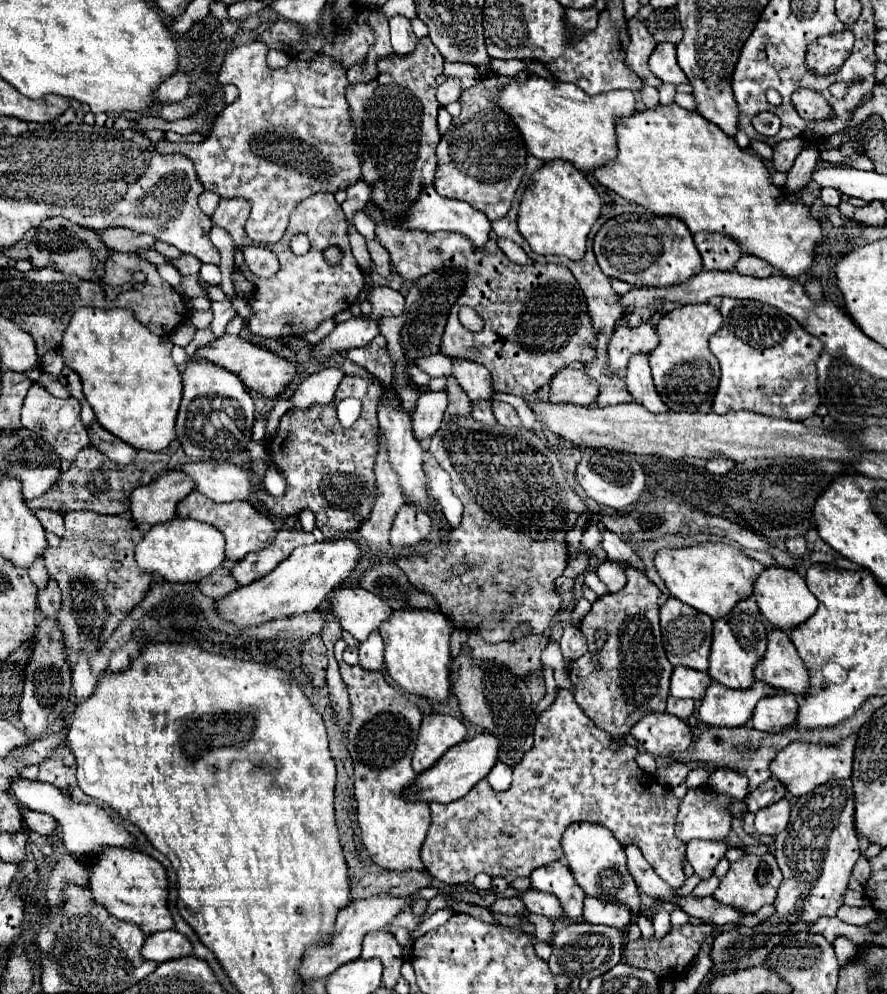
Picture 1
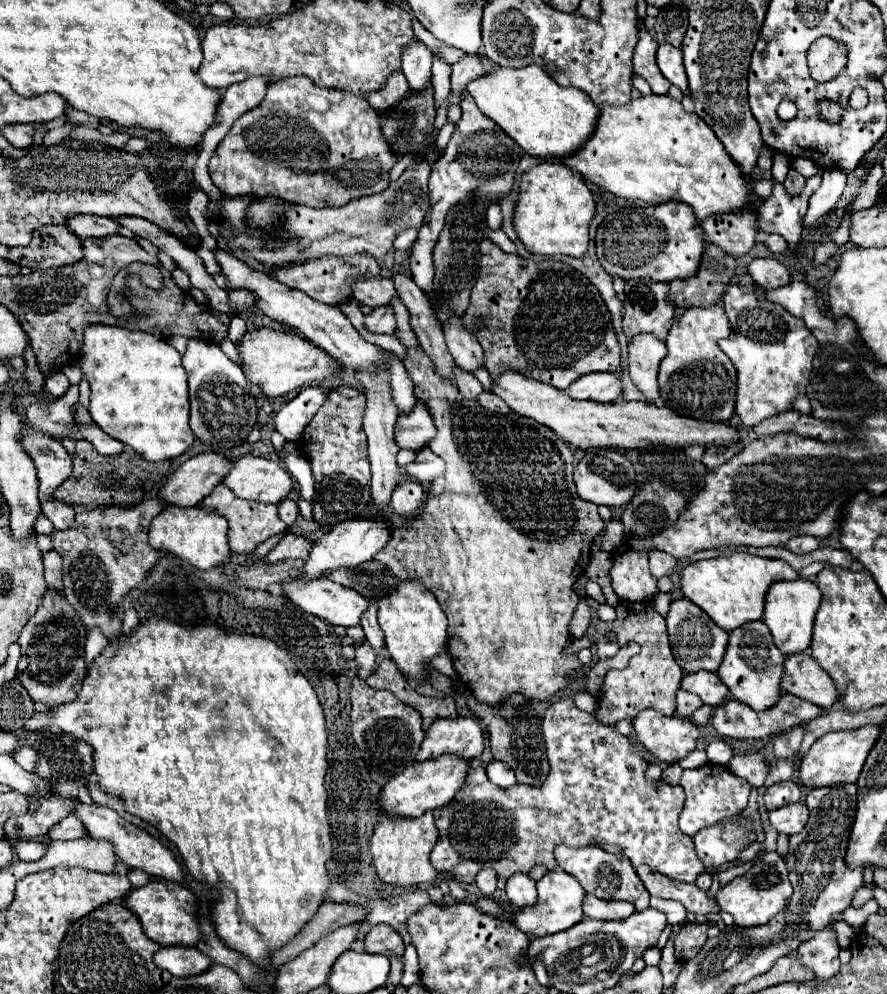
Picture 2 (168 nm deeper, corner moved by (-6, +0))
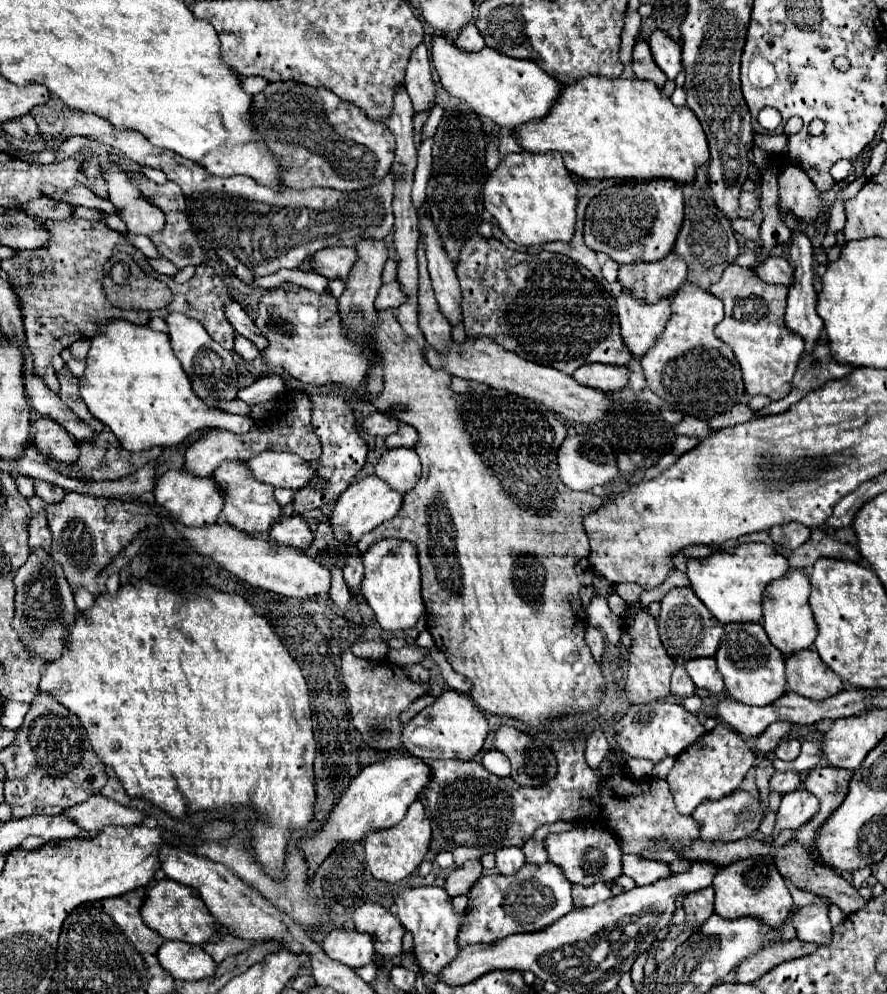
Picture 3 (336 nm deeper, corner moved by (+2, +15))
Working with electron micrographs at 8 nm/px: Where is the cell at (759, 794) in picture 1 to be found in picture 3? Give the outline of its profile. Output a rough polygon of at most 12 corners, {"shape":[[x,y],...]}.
{"shape":[[799,771],[775,773],[771,791],[791,793],[801,785]]}

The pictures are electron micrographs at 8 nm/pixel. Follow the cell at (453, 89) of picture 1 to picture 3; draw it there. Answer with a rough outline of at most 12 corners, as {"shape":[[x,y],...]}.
{"shape":[[469,23],[455,39],[463,51],[485,47],[475,23]]}

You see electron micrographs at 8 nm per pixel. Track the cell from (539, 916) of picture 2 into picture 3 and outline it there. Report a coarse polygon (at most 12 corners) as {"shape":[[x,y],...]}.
{"shape":[[549,861],[469,891],[463,949],[535,933],[571,909],[571,883]]}

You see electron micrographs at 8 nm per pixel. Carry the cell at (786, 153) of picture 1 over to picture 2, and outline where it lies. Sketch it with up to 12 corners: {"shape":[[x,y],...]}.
{"shape":[[789,170],[783,186],[789,194],[799,194],[805,178],[797,170]]}

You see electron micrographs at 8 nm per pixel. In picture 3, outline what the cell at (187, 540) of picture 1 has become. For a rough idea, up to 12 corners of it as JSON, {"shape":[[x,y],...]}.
{"shape":[[171,469],[155,503],[187,527],[213,525],[223,493],[213,477]]}

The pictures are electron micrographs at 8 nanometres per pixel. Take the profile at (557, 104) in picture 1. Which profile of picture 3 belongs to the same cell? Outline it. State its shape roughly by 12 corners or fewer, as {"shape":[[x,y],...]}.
{"shape":[[443,35],[449,95],[509,129],[545,117],[561,85],[533,61]]}

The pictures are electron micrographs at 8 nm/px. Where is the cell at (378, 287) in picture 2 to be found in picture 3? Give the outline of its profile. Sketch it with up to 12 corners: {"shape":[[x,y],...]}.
{"shape":[[325,247],[313,259],[313,271],[345,281],[357,253],[353,247]]}

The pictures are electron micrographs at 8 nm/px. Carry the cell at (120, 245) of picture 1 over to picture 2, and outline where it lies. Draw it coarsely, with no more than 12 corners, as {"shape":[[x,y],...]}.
{"shape":[[73,216],[67,222],[79,238],[105,238],[119,234],[113,218]]}

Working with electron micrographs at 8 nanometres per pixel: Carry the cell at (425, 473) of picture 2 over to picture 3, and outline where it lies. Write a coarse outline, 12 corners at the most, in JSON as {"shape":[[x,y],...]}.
{"shape":[[401,423],[397,433],[405,447],[413,447],[417,431]]}

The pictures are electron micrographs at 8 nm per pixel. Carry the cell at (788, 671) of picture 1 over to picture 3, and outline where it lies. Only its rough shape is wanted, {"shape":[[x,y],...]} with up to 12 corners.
{"shape":[[805,649],[785,661],[789,691],[823,701],[843,681]]}

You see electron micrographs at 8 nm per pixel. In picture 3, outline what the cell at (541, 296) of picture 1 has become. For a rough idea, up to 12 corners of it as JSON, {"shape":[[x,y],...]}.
{"shape":[[474,235],[455,270],[467,337],[573,375],[627,365],[589,269]]}

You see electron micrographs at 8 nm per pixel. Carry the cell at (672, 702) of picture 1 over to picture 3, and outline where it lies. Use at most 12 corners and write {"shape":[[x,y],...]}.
{"shape":[[683,665],[673,671],[671,693],[691,697],[695,693],[691,677]]}

